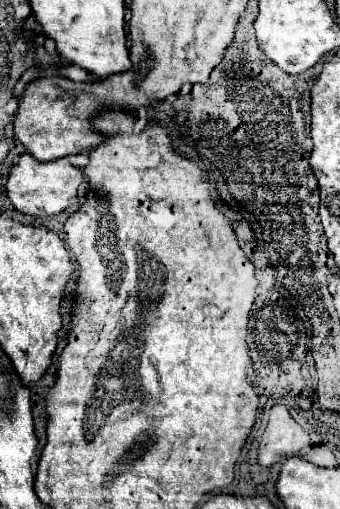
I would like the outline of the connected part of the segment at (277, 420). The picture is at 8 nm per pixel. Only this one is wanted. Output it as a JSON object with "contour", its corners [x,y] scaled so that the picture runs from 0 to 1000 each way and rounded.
{"contour":[[[809,794],[791,809],[791,833],[762,876],[762,912],[803,916],[909,872],[909,853],[856,821],[832,794]]]}

